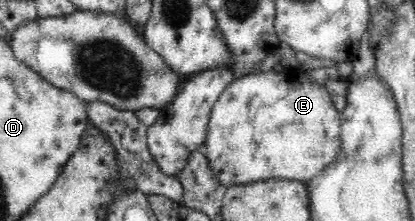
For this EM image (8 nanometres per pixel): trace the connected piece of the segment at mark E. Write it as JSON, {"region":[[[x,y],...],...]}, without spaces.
{"region":[[[290,69],[283,73],[256,72],[233,80],[213,106],[205,135],[205,155],[214,175],[225,187],[245,185],[269,177],[285,177],[307,183],[325,167],[331,166],[339,153],[342,113],[337,111],[329,92],[320,83],[309,78],[305,69]]]}

